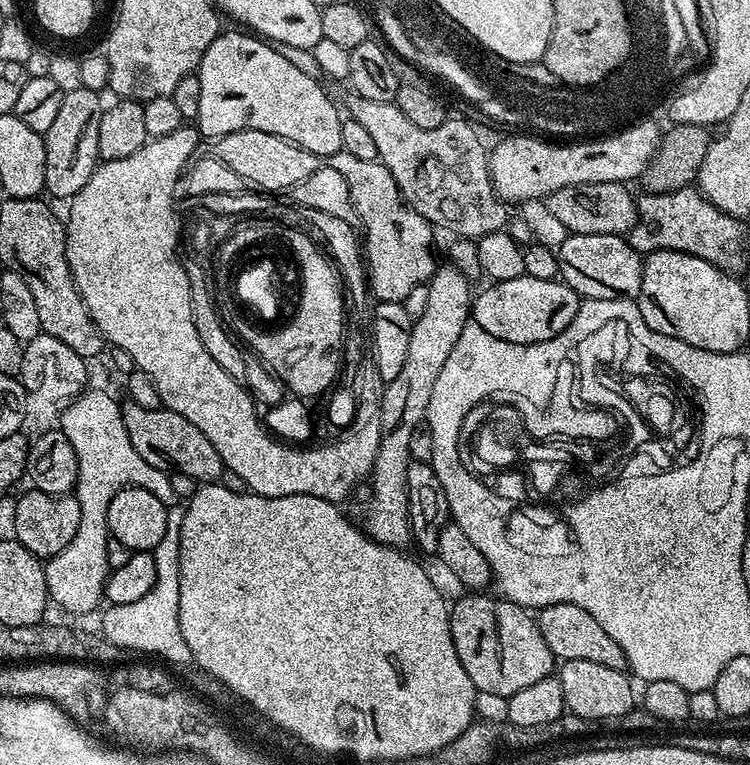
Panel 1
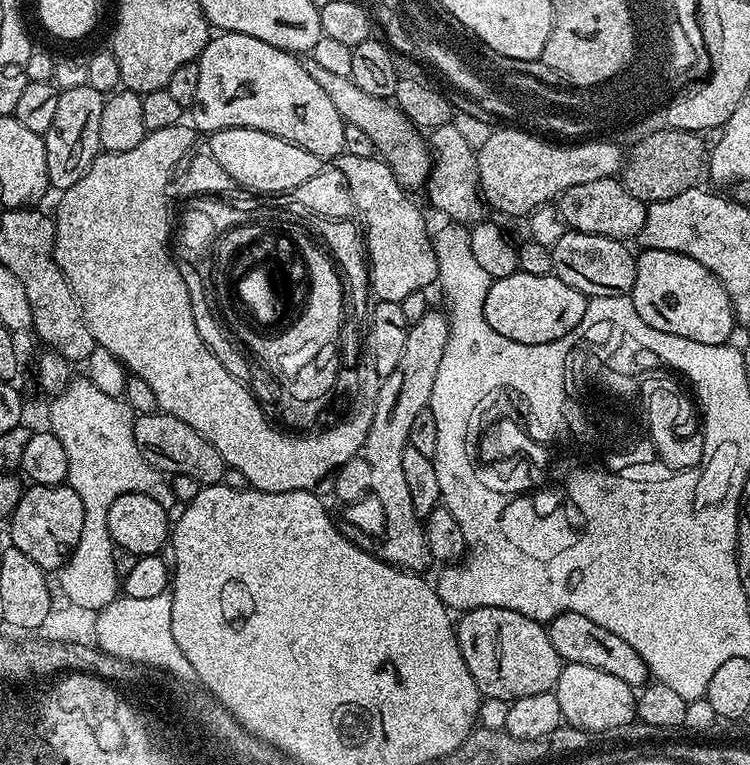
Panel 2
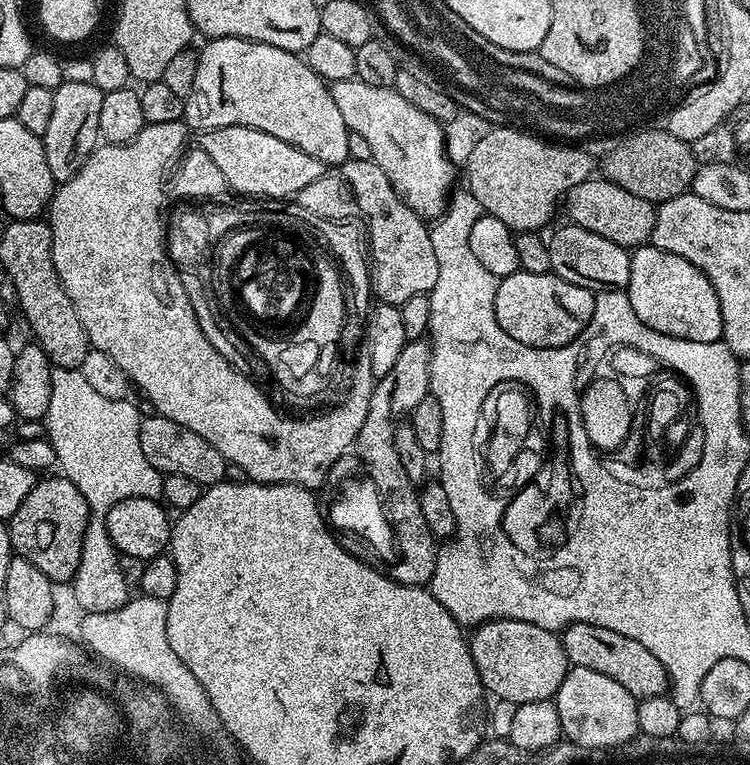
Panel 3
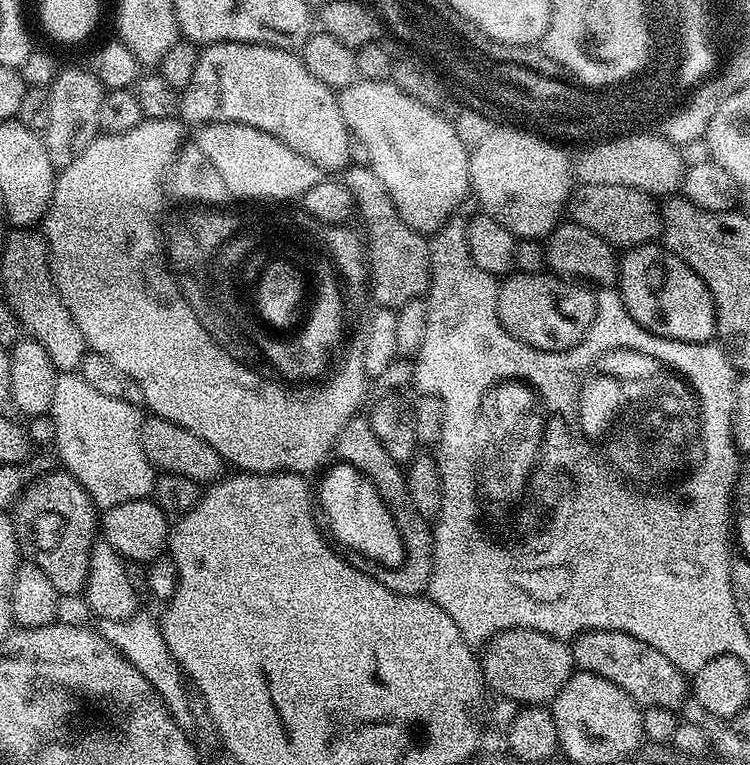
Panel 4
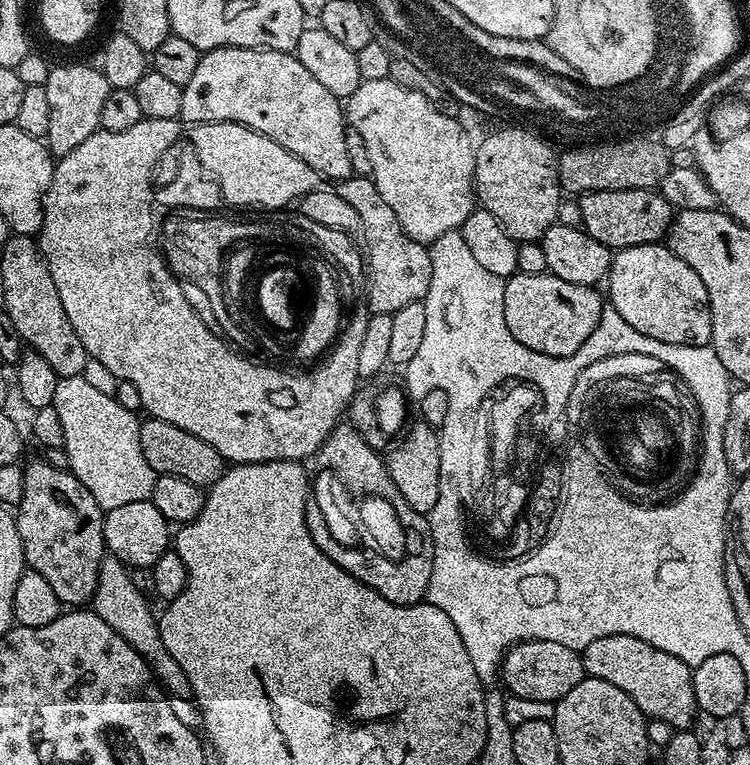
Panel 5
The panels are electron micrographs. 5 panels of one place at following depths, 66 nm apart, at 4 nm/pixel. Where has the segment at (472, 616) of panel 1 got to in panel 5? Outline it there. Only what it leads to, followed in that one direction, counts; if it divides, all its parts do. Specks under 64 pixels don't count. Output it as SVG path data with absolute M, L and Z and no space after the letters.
M528 640L509 649L501 664L500 680L506 684L506 690L511 695L556 703L574 690L574 686L578 686L585 675L583 657L577 649L560 642Z

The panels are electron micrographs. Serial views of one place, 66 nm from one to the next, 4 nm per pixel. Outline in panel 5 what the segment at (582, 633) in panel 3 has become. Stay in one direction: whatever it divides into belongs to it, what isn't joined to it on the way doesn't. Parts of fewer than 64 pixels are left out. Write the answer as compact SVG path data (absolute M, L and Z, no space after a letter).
M610 634L606 638L594 638L594 642L590 642L590 646L582 650L582 657L587 675L602 678L610 682L610 686L621 688L648 720L670 722L670 726L677 730L691 729L697 723L698 709L694 698L692 668L682 662L682 658L674 658L674 654L666 654L666 650L658 650L658 646L650 646L650 642L642 642L642 638L634 638L630 634Z

